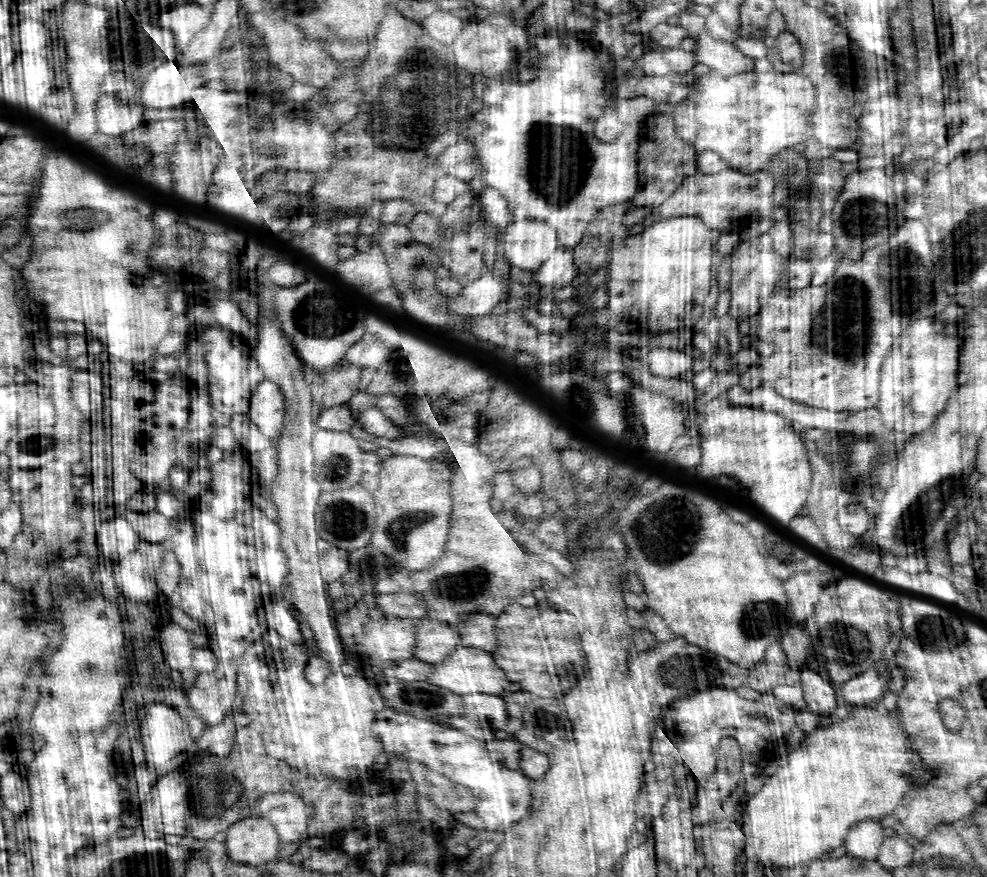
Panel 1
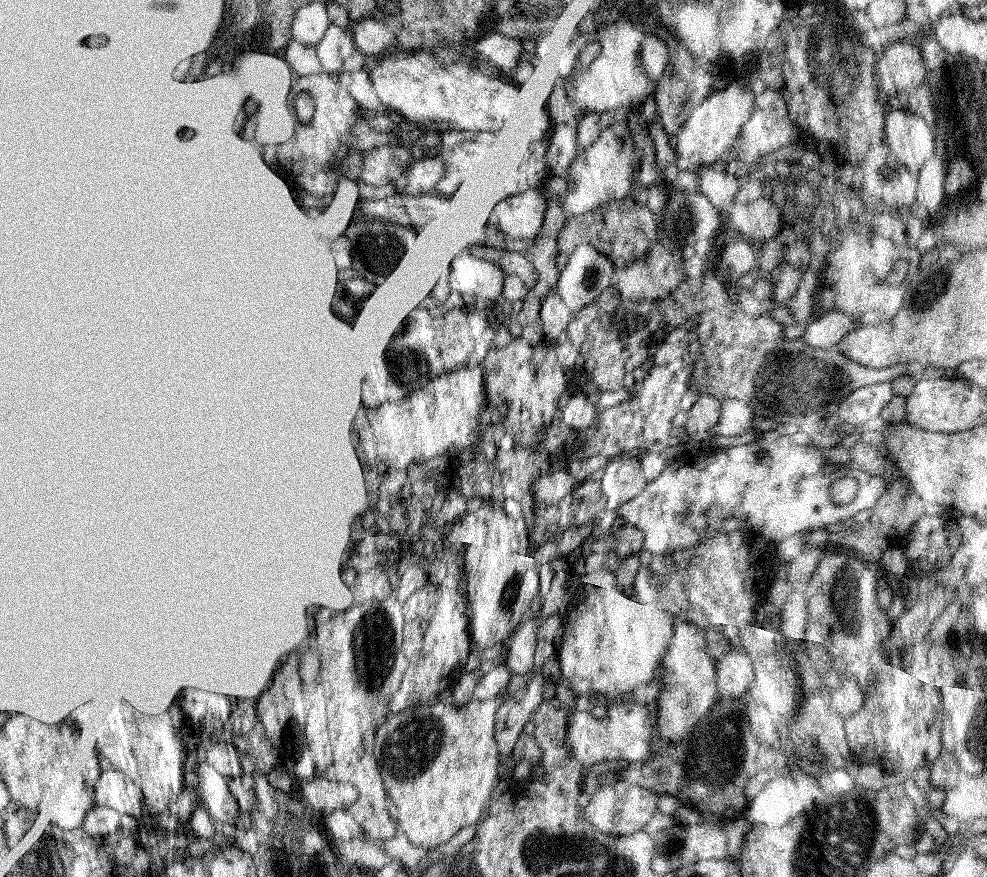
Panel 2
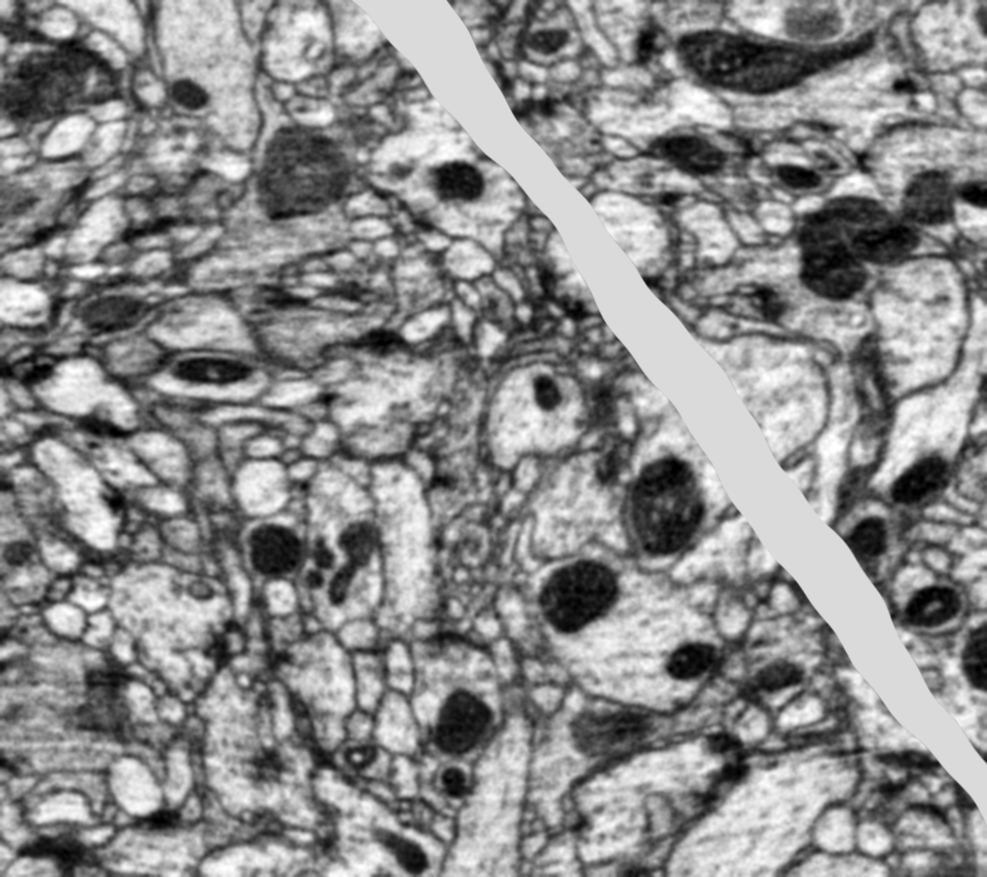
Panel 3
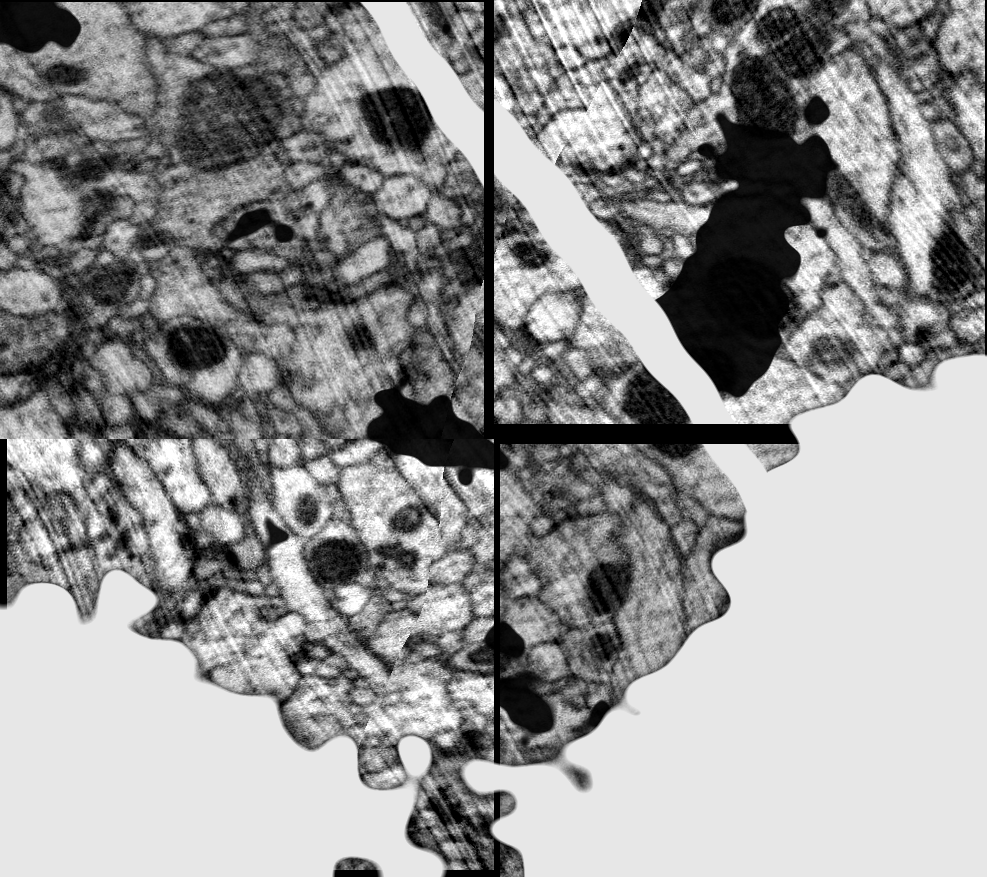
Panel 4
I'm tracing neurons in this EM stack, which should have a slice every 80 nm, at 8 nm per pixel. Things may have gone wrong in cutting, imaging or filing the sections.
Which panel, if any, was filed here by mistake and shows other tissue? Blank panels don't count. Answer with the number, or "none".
none

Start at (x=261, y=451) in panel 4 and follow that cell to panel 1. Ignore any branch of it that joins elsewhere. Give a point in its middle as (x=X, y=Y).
(x=341, y=385)

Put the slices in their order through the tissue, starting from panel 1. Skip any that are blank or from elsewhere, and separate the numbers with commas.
1, 4, 3, 2

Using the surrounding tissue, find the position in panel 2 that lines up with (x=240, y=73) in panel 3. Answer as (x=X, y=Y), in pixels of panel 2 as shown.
(x=934, y=351)

